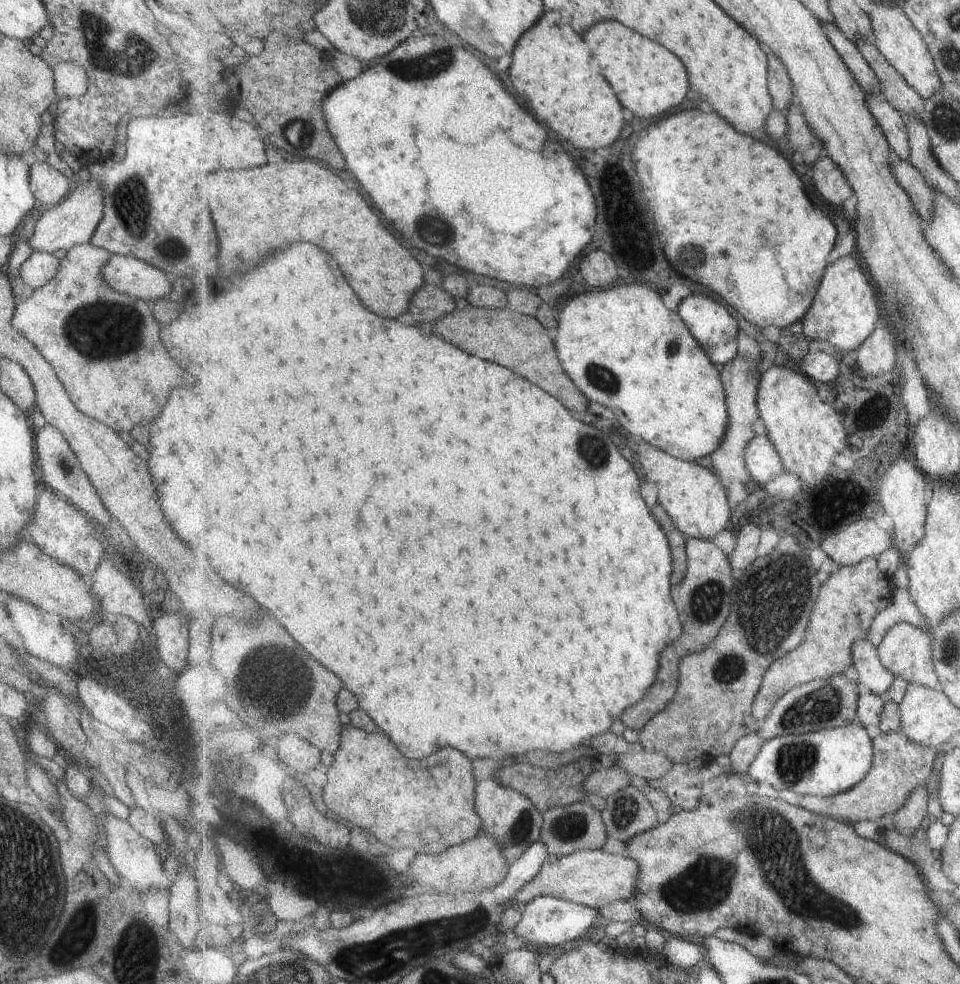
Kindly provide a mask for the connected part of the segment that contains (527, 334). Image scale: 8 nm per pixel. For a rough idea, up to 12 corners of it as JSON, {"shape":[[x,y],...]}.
{"shape":[[468,304],[437,336],[529,378],[573,412],[589,398],[549,329],[509,308]]}

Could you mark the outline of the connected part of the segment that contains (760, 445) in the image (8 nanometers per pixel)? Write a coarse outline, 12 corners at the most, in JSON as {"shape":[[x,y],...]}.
{"shape":[[755,435],[744,457],[763,485],[786,471],[768,435]]}

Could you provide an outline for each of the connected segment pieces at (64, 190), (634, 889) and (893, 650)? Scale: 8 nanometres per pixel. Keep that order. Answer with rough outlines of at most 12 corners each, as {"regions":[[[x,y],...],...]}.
{"regions":[[[31,159],[29,186],[38,206],[59,203],[74,186],[46,162]],[[585,849],[548,860],[518,892],[599,910],[633,904],[640,863]],[[905,621],[889,628],[878,651],[908,683],[943,688],[932,637]]]}

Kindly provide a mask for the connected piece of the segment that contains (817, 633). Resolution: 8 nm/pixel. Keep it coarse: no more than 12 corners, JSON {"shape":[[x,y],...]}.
{"shape":[[875,557],[821,586],[809,638],[764,674],[764,721],[790,690],[843,673],[894,601]]}

